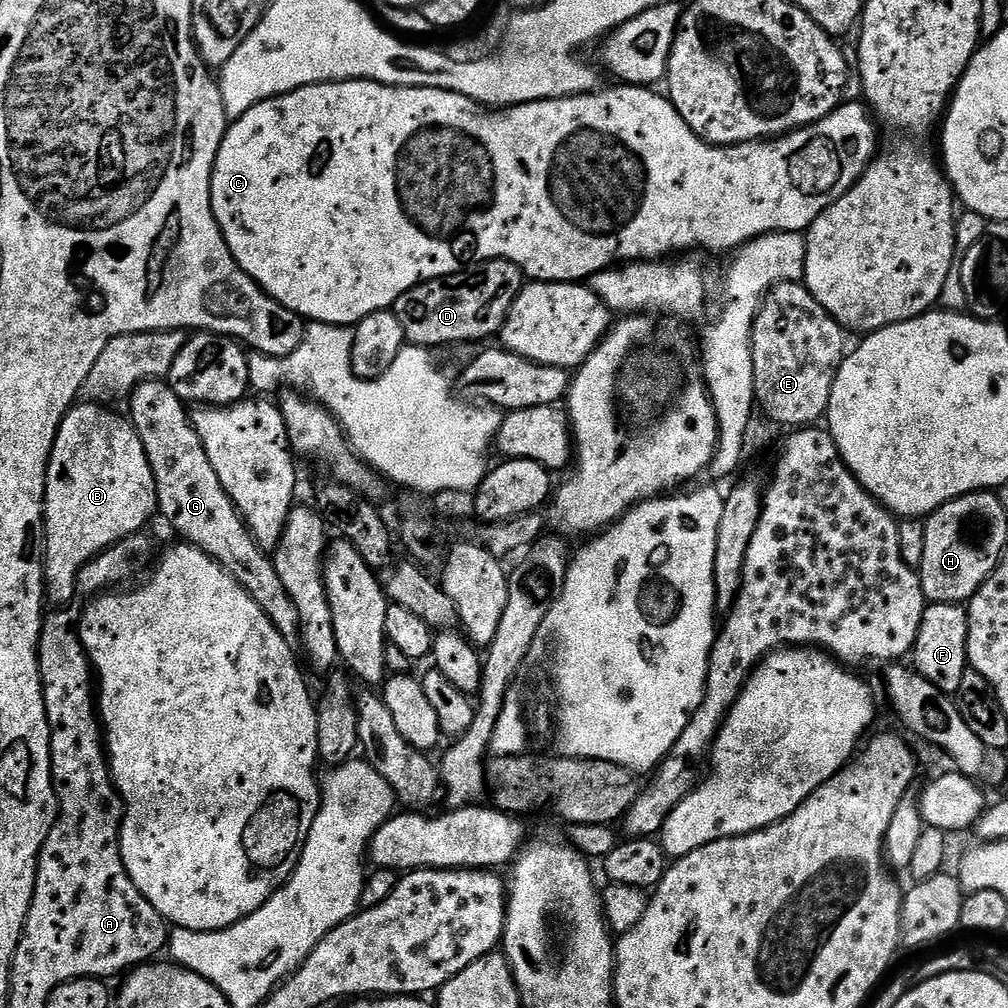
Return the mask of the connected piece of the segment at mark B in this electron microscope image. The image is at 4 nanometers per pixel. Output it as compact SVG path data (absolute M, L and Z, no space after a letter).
M77 403L66 413L54 442L52 457L48 463L48 477L46 478L46 494L44 495L44 579L46 581L46 600L49 605L68 604L76 596L76 579L81 579L84 567L95 556L99 556L113 544L120 540L125 540L128 536L137 535L140 528L153 515L157 515L156 507L156 479L154 470L150 470L150 462L146 458L146 450L142 446L142 438L138 438L136 427L131 419L119 416L116 412L111 412L111 407L101 404Z

